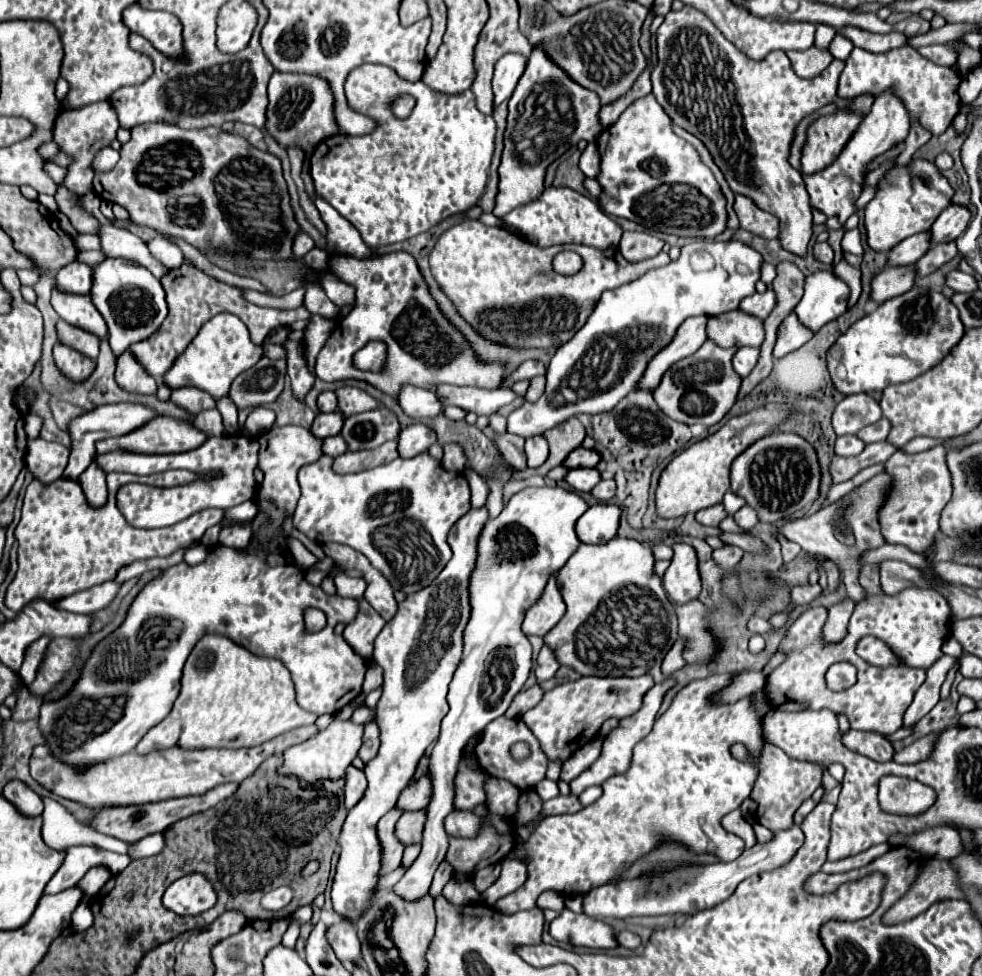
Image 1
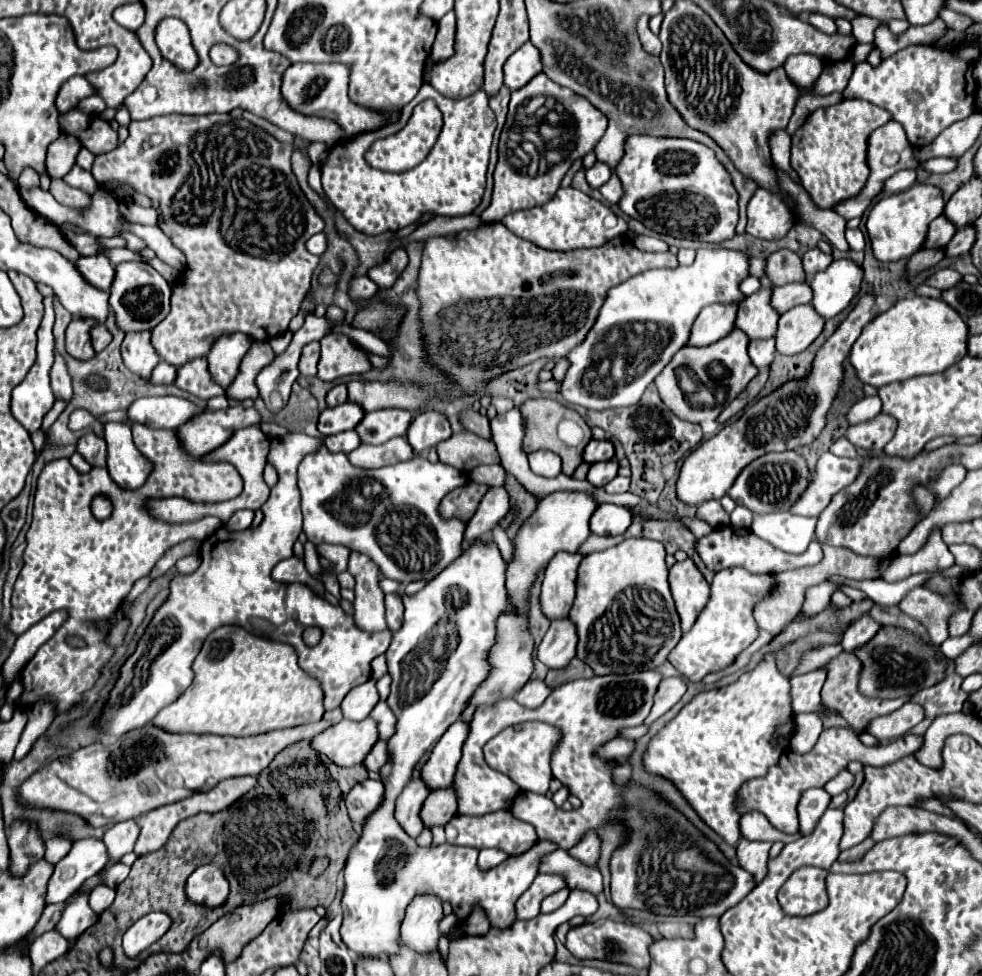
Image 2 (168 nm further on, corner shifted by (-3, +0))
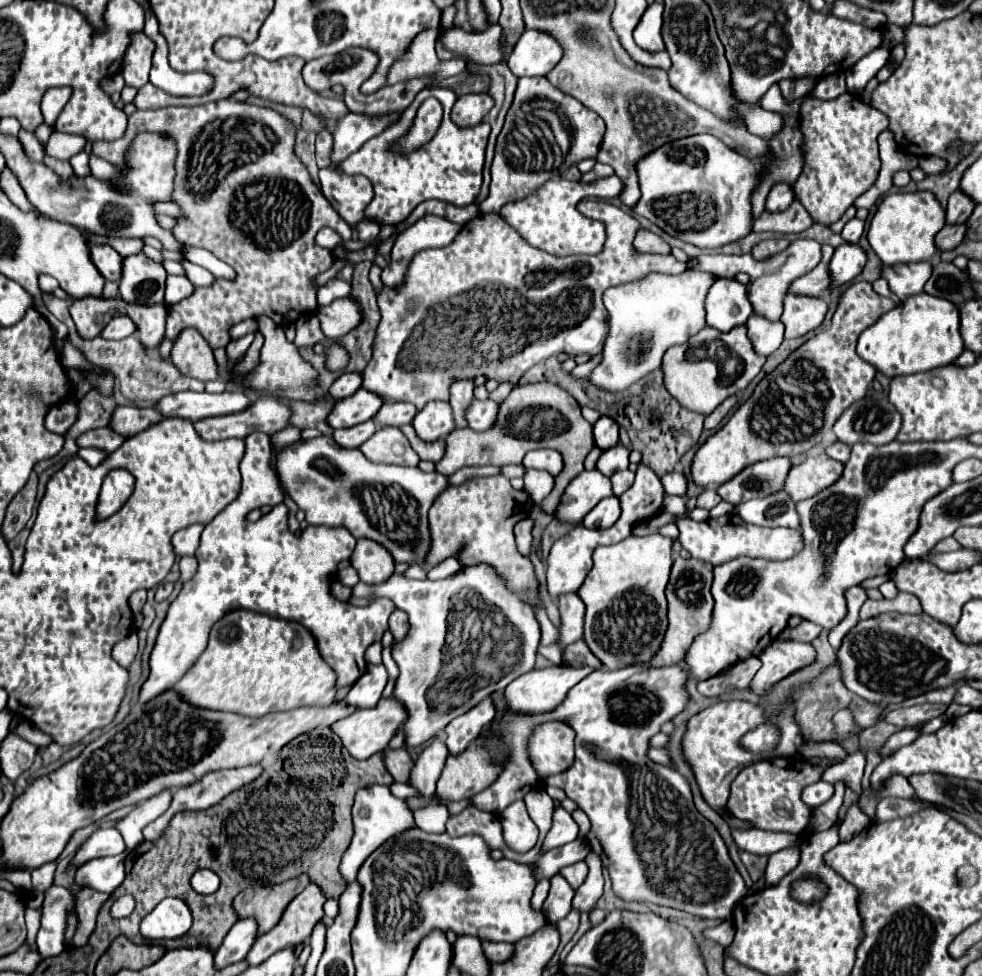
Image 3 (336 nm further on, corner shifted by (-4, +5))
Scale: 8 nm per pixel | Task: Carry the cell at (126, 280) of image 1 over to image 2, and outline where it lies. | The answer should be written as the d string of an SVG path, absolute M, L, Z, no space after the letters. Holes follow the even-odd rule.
M122 262L116 266L116 278L110 288L110 306L116 312L118 326L124 332L142 332L156 328L170 312L170 284L142 262Z

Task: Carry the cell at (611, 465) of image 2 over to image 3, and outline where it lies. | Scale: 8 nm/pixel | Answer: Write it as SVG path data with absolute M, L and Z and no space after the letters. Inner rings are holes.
M621 443L603 451L597 461L597 469L607 477L619 469L627 469L627 465L629 465L629 449L625 449Z

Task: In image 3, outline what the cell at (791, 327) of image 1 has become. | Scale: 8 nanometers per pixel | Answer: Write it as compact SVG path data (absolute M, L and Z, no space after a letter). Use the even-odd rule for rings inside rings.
M787 295L781 323L785 325L785 339L797 339L817 329L827 315L827 303L821 297Z

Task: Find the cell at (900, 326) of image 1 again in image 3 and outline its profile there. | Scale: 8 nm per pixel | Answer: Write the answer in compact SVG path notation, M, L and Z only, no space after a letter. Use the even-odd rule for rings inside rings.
M929 293L911 295L859 335L857 355L887 377L911 375L953 363L965 345L959 333L959 309Z

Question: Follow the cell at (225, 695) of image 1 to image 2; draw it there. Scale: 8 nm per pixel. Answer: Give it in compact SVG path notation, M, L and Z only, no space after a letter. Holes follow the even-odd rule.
M220 626L206 640L200 654L194 660L194 682L180 698L164 706L152 720L154 726L174 734L228 734L228 736L254 736L278 728L300 726L318 722L324 714L322 688L316 678L306 674L298 666L296 650L286 642L276 642L242 626Z

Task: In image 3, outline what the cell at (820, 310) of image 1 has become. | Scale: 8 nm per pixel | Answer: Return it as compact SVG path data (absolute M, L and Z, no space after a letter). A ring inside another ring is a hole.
M841 245L835 249L833 259L829 261L829 287L825 293L829 293L835 287L841 287L855 279L863 267L865 267L867 255L859 245Z

